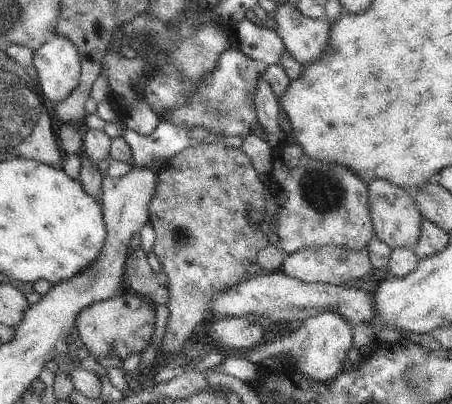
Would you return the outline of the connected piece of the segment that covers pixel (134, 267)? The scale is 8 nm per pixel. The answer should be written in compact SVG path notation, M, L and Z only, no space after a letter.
M136 248L132 256L127 256L128 280L124 283L137 293L149 297L157 305L167 305L171 296L169 283L162 280L153 270L146 258L144 250Z

